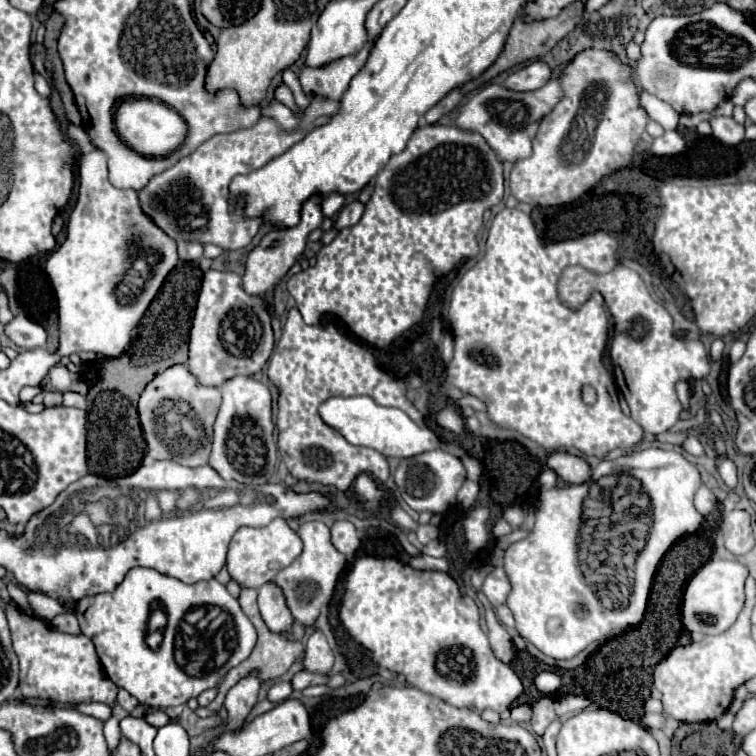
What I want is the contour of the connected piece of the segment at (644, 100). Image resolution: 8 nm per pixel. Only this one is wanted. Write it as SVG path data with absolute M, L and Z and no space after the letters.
M641 92L639 94L639 104L641 108L647 112L647 116L655 122L659 122L665 130L675 130L677 128L677 120L679 120L679 114L663 100L659 100L657 96L653 94L647 94L647 92Z

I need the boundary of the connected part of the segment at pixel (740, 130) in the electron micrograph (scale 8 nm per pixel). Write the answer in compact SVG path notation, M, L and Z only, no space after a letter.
M713 116L709 120L709 124L711 124L711 130L713 130L713 136L727 146L735 146L735 144L745 140L745 128L741 124L737 124L733 118Z

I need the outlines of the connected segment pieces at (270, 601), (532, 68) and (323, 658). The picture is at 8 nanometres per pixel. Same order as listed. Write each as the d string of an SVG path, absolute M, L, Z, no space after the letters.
M271 580L271 582L265 582L257 590L257 594L259 594L257 604L267 628L277 634L281 634L283 630L289 630L293 626L293 616L283 598L283 590L279 590L279 586Z
M531 62L529 66L511 72L503 82L503 86L507 86L507 90L517 90L517 92L539 90L539 86L545 86L549 78L551 70L545 62Z
M315 628L305 644L303 670L315 672L315 674L329 674L331 668L333 668L333 652L327 644L325 634Z

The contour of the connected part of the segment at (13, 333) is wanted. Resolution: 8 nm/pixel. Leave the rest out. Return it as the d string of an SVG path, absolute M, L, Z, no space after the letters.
M15 316L7 326L5 332L9 336L9 340L23 348L23 350L35 350L35 348L43 348L45 340L47 340L47 332L43 326L31 322L27 316Z

